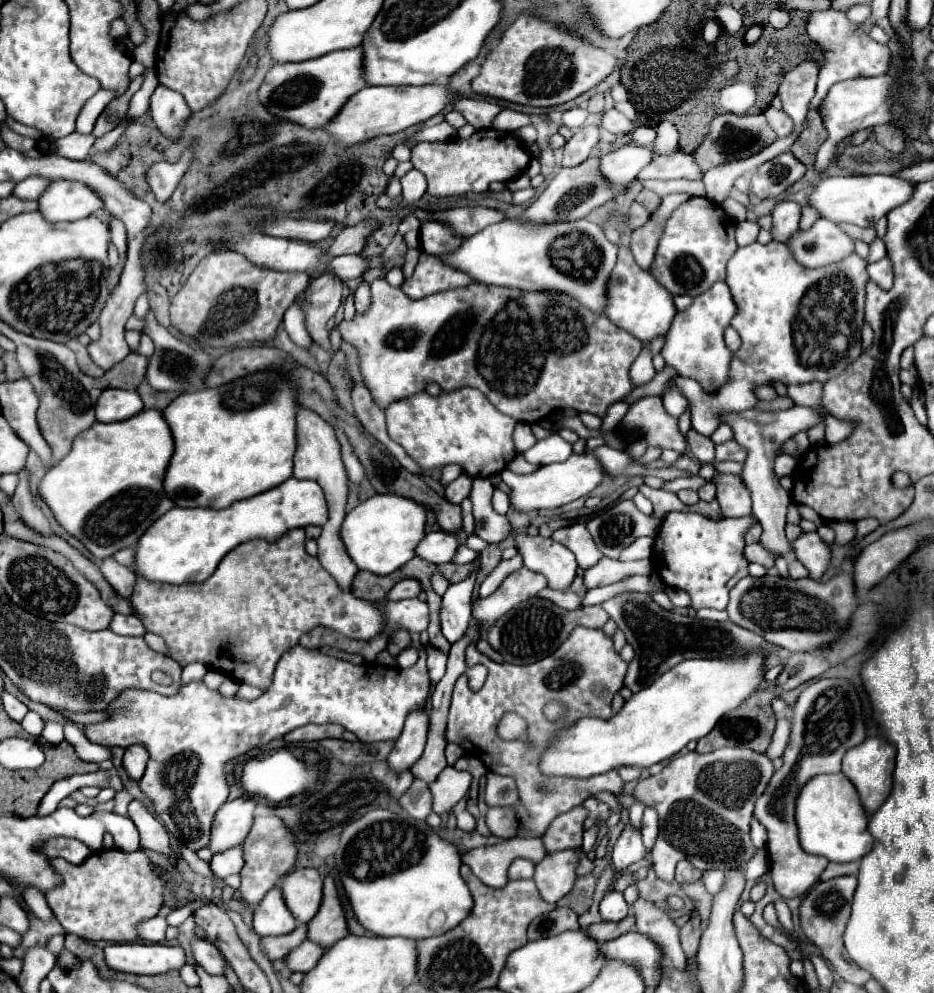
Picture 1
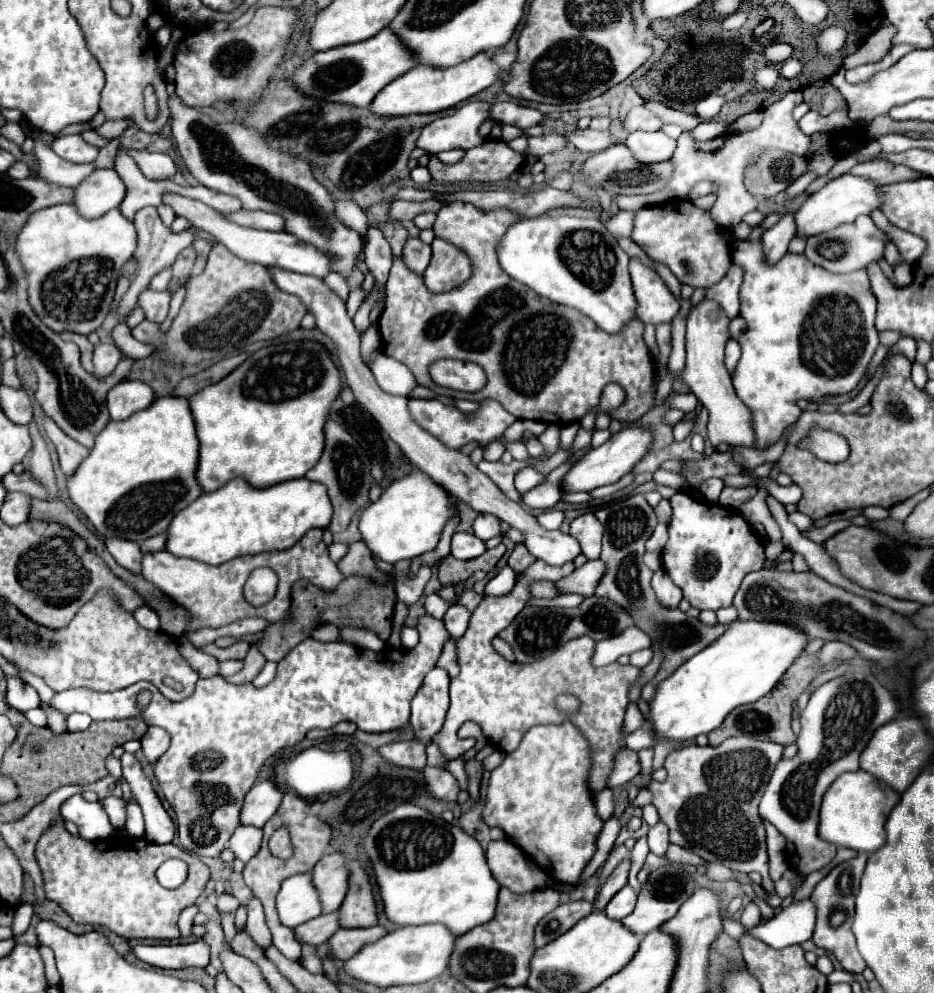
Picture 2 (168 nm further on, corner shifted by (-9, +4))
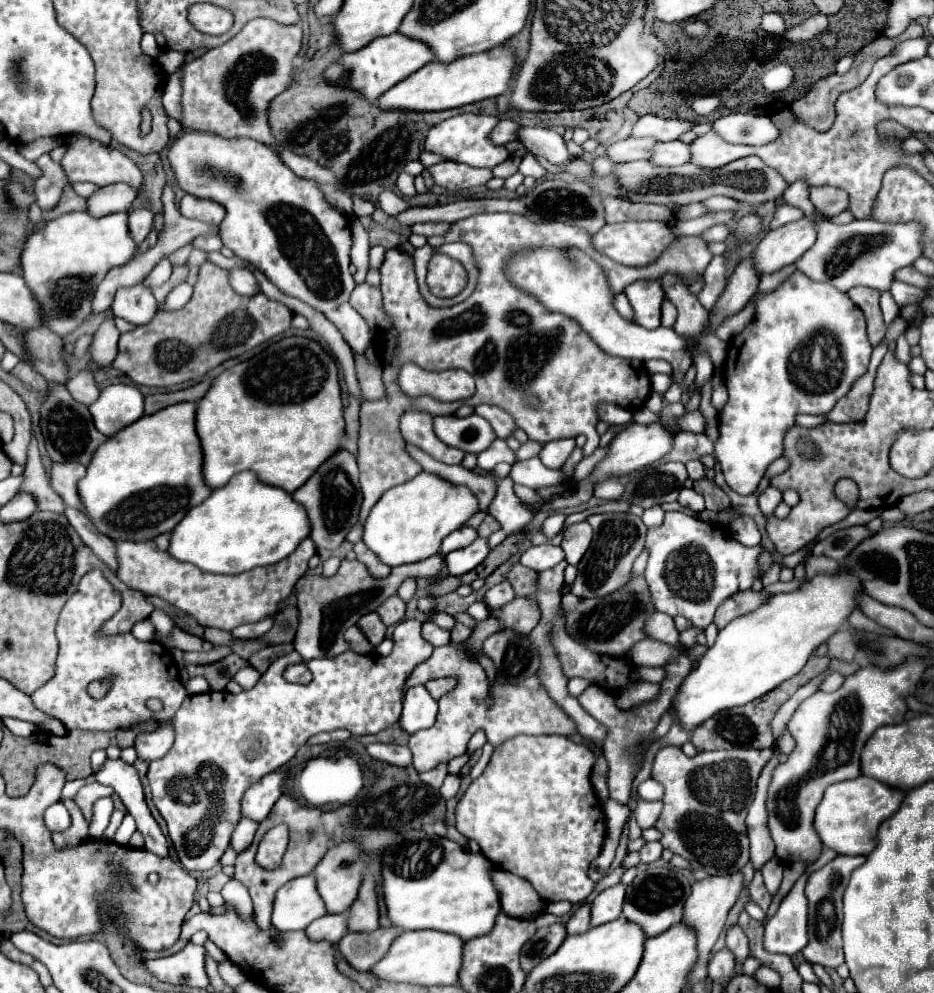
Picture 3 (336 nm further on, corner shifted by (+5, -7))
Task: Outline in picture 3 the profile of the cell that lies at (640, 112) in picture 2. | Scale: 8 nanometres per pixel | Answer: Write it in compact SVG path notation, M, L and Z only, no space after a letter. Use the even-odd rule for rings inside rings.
M644 115L632 127L632 137L654 137L656 141L672 141L672 139L678 139L678 135L690 131L692 127L694 123L690 121L676 121L676 119L656 117L656 115Z

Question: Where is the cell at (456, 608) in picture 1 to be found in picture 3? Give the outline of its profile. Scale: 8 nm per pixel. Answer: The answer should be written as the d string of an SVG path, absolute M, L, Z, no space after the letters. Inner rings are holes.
M426 621L426 623L422 625L422 637L428 639L430 645L434 645L434 647L440 647L440 645L450 643L450 631L440 629L438 625L432 625L430 621Z

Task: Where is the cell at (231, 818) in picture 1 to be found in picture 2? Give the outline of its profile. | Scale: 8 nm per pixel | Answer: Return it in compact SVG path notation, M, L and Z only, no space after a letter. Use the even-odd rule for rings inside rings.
M260 780L246 794L242 808L242 824L252 824L262 828L278 810L284 792L276 786L274 780Z

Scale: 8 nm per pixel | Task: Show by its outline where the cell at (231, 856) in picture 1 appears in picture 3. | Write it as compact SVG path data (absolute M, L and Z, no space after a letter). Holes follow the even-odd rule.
M240 819L232 839L230 839L230 847L236 851L236 853L242 853L244 849L248 849L248 845L252 843L252 837L256 833L258 825L254 821L248 821L248 819Z

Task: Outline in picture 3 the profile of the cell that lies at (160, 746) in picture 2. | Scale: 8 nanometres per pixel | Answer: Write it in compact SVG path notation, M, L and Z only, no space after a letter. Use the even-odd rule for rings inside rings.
M168 725L152 733L140 733L140 737L136 737L134 749L138 753L138 759L150 763L154 759L164 757L170 751L172 741L174 741L174 733L172 733L172 727Z

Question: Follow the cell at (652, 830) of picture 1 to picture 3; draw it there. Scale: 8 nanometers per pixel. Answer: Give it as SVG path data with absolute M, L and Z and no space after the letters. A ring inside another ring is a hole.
M652 841L652 843L646 843L642 849L640 849L640 861L642 863L654 863L656 859L660 859L662 855L662 845L658 841Z

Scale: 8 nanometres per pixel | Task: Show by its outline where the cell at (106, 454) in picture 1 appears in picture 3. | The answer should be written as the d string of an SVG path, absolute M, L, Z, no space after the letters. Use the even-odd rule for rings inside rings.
M196 403L170 405L124 427L94 451L84 479L78 481L78 495L82 511L102 535L112 541L152 541L172 531L194 505L200 505L210 495L210 489L202 481L202 447L194 427L194 413Z

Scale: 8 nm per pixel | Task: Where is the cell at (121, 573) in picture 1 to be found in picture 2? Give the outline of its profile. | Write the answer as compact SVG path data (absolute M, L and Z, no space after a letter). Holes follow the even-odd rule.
M108 538L106 548L116 558L116 562L120 566L124 566L126 570L136 572L136 574L140 572L142 552L140 552L140 546L136 542L122 542L120 538Z

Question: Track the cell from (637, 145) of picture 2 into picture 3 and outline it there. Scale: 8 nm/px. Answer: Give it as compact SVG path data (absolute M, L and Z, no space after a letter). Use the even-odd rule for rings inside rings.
M682 141L656 143L652 149L652 157L648 161L652 165L660 165L660 167L684 165L688 161L688 143L682 143Z

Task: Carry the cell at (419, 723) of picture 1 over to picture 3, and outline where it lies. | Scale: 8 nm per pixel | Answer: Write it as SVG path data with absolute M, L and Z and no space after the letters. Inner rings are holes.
M410 687L404 695L404 711L400 717L400 727L412 735L420 729L434 725L438 713L438 703L430 697L426 687Z

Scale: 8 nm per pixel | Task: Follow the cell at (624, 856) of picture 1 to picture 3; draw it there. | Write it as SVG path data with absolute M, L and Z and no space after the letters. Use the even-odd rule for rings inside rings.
M584 903L572 913L570 921L566 923L566 929L572 935L572 933L584 933L588 931L588 927L590 927L590 903Z

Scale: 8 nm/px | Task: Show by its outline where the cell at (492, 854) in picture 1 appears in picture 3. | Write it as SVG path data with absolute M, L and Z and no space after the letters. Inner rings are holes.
M492 867L492 883L500 893L502 911L510 917L536 917L546 907L542 897L522 877Z

